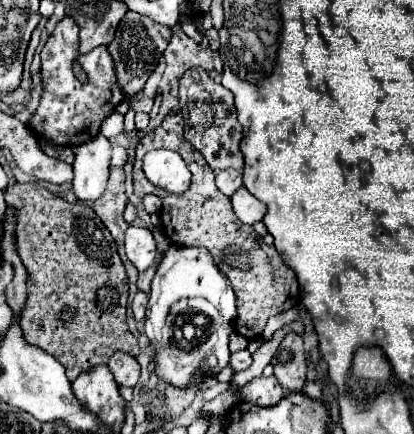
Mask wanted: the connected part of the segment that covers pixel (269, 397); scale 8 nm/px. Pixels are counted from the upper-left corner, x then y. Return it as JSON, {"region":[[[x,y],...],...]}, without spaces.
{"region":[[[258,377],[242,387],[242,401],[260,407],[272,407],[284,397],[284,389],[274,377]]]}

